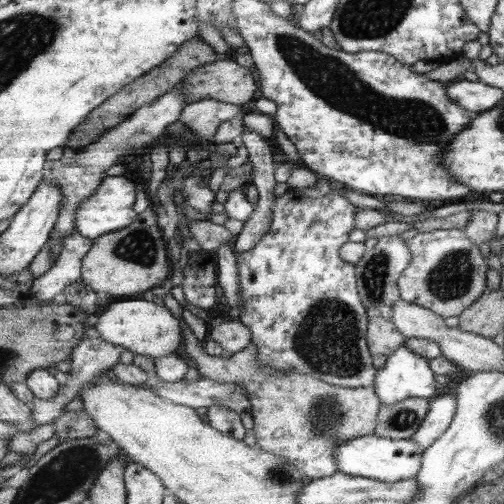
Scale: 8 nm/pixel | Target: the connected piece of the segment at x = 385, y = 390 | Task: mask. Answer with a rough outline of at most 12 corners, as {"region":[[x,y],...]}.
{"region":[[406,345],[388,356],[375,390],[383,404],[437,394],[425,356]]}

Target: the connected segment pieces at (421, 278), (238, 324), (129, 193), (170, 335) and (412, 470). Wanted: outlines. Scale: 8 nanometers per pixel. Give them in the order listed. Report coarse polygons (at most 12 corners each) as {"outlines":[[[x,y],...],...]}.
{"outlines":[[[465,229],[417,233],[398,285],[460,318],[488,289],[486,250]],[[239,320],[211,326],[210,338],[237,354],[253,342]],[[109,176],[81,203],[76,227],[98,239],[130,227],[139,181]],[[115,299],[94,324],[131,354],[183,353],[181,322],[145,299]],[[373,433],[342,442],[342,473],[395,484],[418,476],[413,438]]]}

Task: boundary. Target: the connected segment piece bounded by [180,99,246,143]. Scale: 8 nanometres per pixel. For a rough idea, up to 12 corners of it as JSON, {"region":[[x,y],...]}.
{"region":[[212,99],[189,104],[180,119],[187,142],[210,143],[246,108]]}

